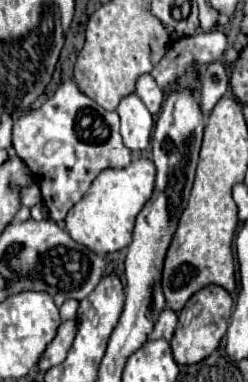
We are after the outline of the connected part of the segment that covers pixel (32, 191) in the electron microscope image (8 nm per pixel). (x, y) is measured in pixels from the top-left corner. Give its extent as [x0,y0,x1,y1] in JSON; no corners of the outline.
[20,182,42,208]

